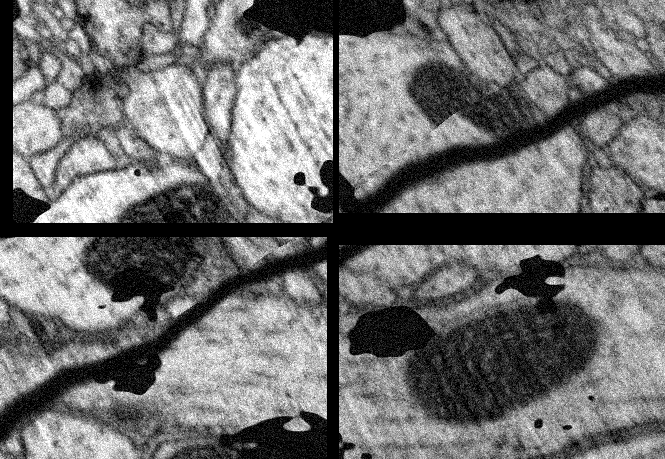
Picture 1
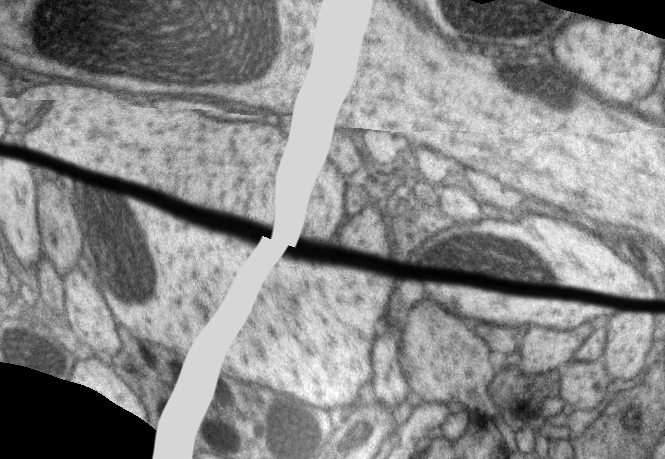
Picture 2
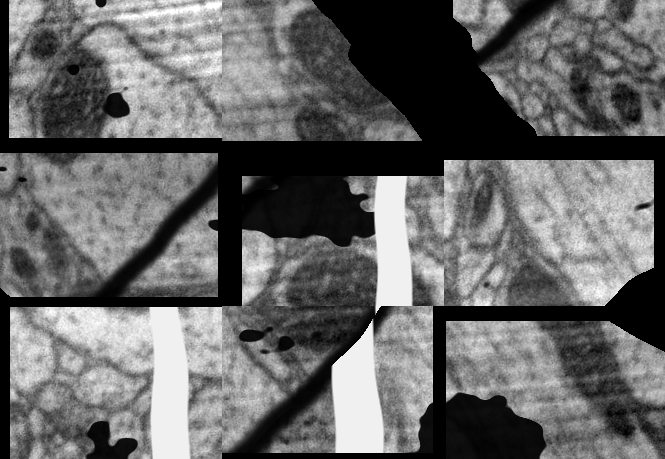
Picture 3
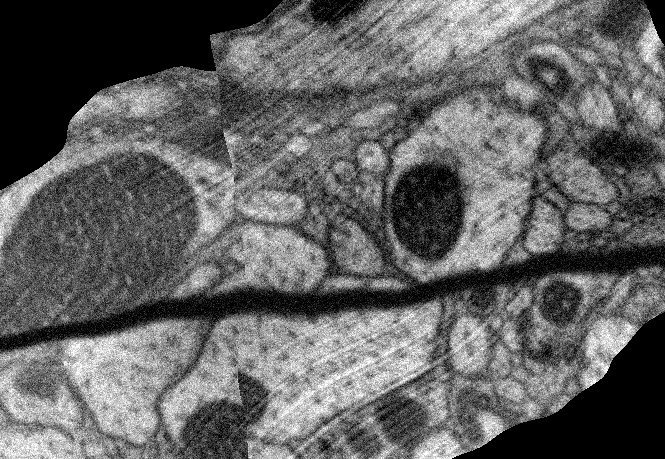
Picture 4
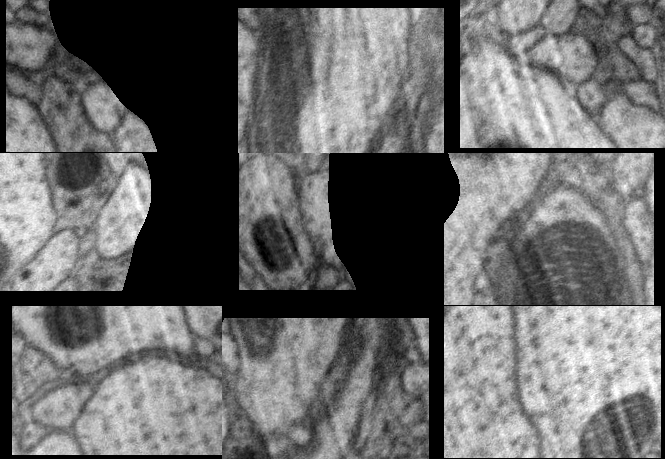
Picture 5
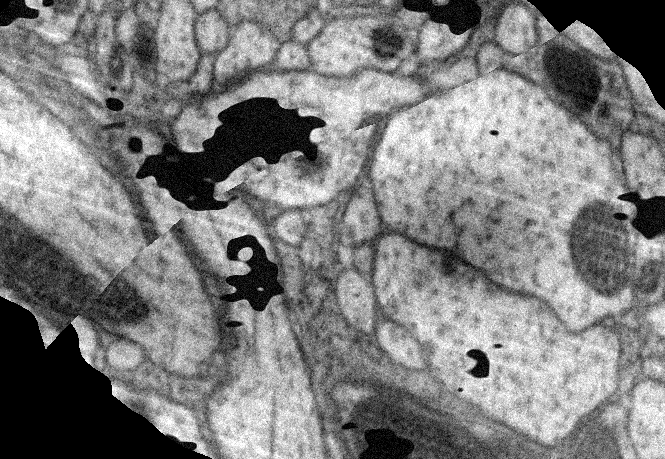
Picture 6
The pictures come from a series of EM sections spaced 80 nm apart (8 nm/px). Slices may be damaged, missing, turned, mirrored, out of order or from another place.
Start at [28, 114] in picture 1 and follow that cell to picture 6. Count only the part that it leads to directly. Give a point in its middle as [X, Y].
[211, 31]

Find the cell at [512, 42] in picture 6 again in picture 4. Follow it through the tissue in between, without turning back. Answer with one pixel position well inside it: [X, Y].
[440, 452]

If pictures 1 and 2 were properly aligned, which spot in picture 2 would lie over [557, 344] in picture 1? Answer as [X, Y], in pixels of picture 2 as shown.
[89, 27]

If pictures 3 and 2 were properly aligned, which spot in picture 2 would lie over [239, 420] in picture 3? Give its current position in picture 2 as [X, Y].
[231, 168]

